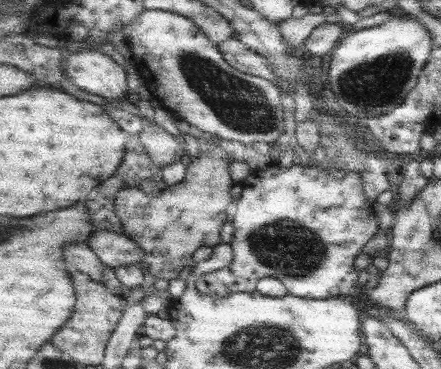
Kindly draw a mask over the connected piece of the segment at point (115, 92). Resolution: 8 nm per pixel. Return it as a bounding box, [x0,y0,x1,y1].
[64,41,128,101]

